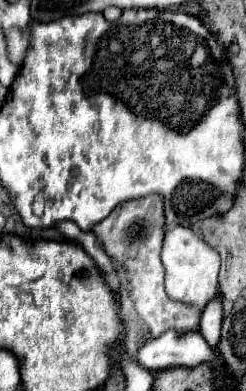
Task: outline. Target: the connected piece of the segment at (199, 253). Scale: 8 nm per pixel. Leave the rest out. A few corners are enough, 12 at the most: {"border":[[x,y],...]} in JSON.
{"border":[[192,228],[166,232],[172,300],[204,308],[218,290],[220,254]]}

